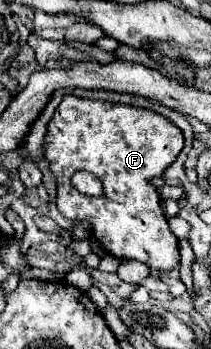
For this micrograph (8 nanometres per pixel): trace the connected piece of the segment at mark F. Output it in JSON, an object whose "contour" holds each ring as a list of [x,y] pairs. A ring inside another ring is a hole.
{"contour":[[[65,95],[59,107],[55,109],[55,115],[47,125],[45,141],[41,147],[45,159],[49,161],[49,169],[57,181],[55,203],[61,215],[71,219],[73,223],[87,221],[91,225],[91,237],[97,239],[97,243],[103,247],[105,253],[117,259],[137,259],[153,271],[171,271],[179,265],[179,241],[169,229],[167,217],[163,215],[161,209],[161,197],[151,179],[161,177],[165,169],[177,159],[181,149],[183,149],[183,133],[165,117],[131,105],[79,99],[73,95]],[[77,171],[89,171],[97,175],[103,183],[103,195],[89,197],[75,191],[75,187],[71,185],[71,177]]]}

